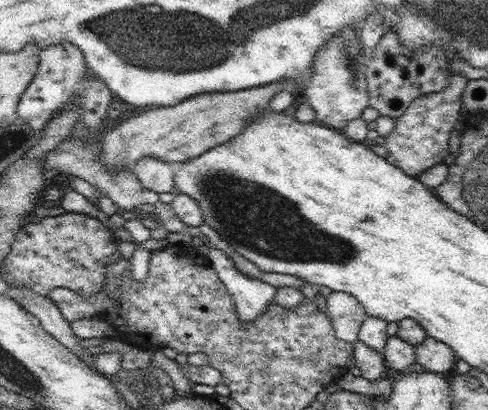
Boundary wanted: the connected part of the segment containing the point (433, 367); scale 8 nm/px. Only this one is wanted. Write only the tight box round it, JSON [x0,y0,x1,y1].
[415,335,458,373]

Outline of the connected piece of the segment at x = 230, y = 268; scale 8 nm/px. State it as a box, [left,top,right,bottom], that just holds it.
[207,247,277,322]

